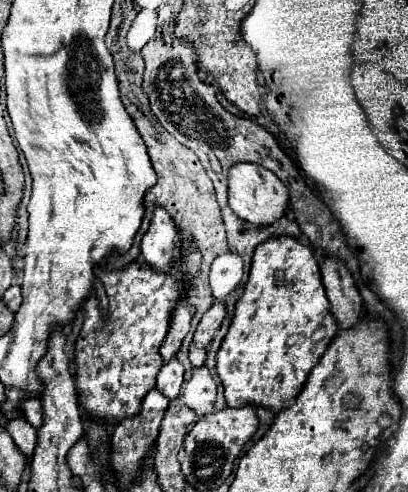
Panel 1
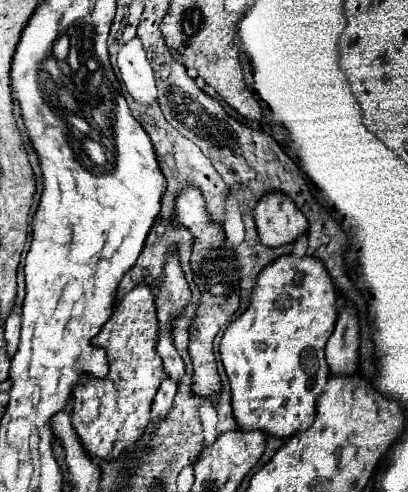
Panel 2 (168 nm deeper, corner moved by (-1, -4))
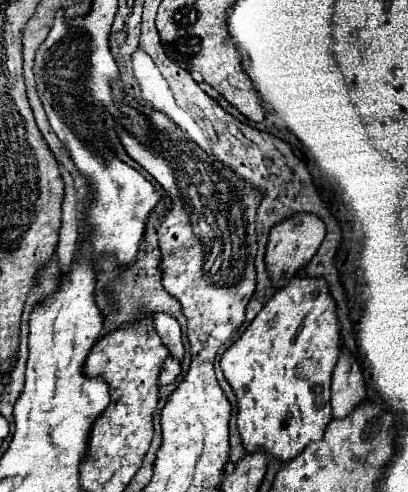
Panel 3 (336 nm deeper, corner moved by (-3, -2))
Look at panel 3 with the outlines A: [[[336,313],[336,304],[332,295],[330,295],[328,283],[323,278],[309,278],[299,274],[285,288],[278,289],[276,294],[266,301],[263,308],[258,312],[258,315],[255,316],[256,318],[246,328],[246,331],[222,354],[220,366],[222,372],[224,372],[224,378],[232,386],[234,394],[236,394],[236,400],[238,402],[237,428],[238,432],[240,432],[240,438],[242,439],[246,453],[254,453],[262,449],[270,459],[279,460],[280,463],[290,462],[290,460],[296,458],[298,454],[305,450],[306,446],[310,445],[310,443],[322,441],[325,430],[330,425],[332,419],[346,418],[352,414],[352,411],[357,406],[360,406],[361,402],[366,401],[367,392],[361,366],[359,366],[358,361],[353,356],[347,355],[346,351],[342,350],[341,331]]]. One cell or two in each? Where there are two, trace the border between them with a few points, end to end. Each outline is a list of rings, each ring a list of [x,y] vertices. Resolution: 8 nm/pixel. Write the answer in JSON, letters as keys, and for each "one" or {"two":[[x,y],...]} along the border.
{"A":{"two":[[342,350],[335,363],[330,381],[330,409],[333,418]]}}

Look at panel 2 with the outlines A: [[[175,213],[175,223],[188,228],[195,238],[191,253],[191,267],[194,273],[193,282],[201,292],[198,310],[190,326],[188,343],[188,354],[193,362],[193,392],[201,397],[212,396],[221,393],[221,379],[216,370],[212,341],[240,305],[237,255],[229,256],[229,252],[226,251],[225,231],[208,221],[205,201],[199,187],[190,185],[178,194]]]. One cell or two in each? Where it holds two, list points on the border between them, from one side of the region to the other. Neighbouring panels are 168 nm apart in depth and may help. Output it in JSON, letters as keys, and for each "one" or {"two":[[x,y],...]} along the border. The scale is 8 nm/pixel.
{"A":"one"}

